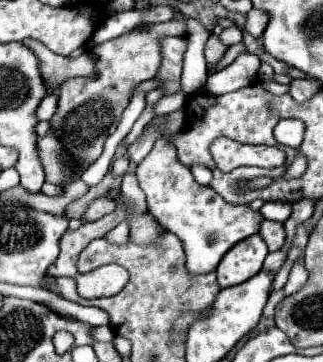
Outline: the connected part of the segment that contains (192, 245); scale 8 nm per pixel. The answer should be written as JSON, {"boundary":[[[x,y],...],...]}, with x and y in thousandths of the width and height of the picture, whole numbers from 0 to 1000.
{"boundary":[[[560,359],[498,376],[474,414],[443,436],[443,448],[424,459],[424,492],[430,508],[455,541],[461,586],[480,597],[480,608],[560,657],[573,674],[579,702],[579,746],[598,757],[635,757],[659,751],[672,729],[684,724],[684,707],[709,696],[734,669],[796,646],[796,630],[808,624],[808,586],[777,580],[771,569],[721,569],[703,564],[672,530],[659,530],[641,514],[616,514],[591,481],[585,464],[573,464],[548,442],[548,414],[523,387],[548,376]]]}

